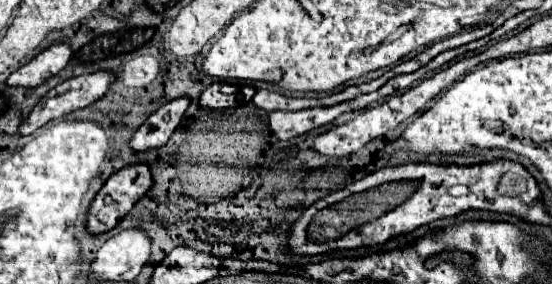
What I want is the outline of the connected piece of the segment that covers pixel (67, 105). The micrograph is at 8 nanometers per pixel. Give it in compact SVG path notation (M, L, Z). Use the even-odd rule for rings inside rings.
M97 71L91 75L71 77L57 87L53 87L25 117L19 125L19 135L29 135L43 127L51 119L65 117L77 109L83 109L105 95L115 75L109 71Z

